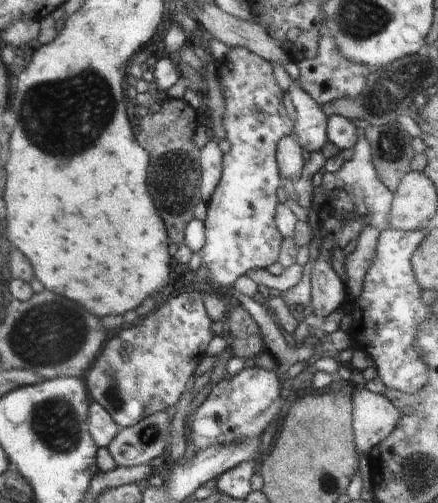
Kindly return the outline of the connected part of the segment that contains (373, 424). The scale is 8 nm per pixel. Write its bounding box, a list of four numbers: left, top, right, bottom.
[353,389,402,463]

